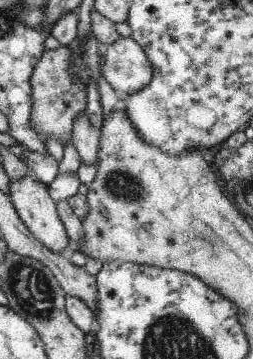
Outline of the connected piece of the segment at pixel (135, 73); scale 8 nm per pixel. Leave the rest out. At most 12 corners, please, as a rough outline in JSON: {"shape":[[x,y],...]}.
{"shape":[[131,37],[103,51],[103,77],[120,97],[151,82],[151,62]]}

